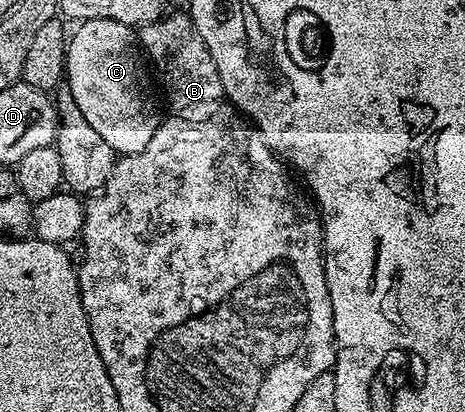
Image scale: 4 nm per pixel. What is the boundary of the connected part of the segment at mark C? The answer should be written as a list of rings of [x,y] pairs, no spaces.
[[[91,19],[90,21],[82,21],[76,26],[77,30],[72,30],[71,36],[67,41],[67,50],[65,52],[65,77],[67,78],[67,87],[69,92],[75,99],[79,111],[83,111],[83,117],[87,119],[87,123],[91,123],[91,127],[95,127],[95,131],[99,131],[99,135],[106,143],[111,143],[111,147],[119,155],[128,155],[130,153],[141,153],[143,147],[147,147],[147,143],[151,143],[151,139],[155,135],[155,131],[163,120],[162,114],[157,114],[157,105],[153,102],[153,89],[149,86],[150,66],[147,64],[146,58],[143,56],[142,46],[139,44],[139,37],[135,34],[134,26],[124,25],[123,23],[115,23],[115,19]]]

